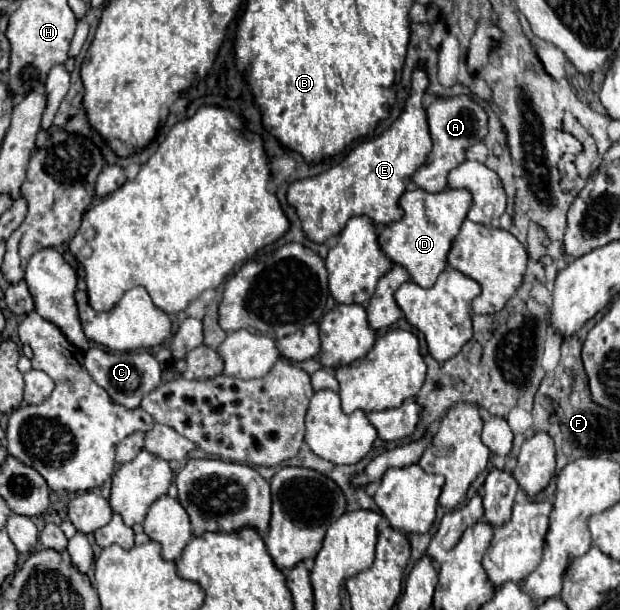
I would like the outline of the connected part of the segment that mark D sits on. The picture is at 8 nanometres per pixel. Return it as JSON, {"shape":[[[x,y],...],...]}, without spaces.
{"shape":[[[411,188],[401,196],[399,202],[399,206],[405,210],[405,216],[399,222],[377,226],[379,246],[395,264],[401,264],[409,270],[413,282],[429,288],[445,270],[447,254],[463,220],[467,218],[471,204],[473,194],[469,194],[465,188],[447,188],[437,194],[421,188]]]}

